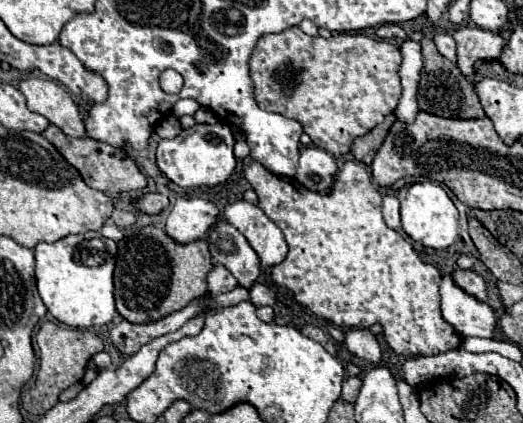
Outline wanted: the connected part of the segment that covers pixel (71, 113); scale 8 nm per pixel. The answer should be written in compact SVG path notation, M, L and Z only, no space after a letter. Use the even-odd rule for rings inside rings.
M27 78L19 82L19 90L23 90L29 110L49 118L51 124L69 136L85 136L83 116L79 114L71 94L61 84L55 84L55 80Z

